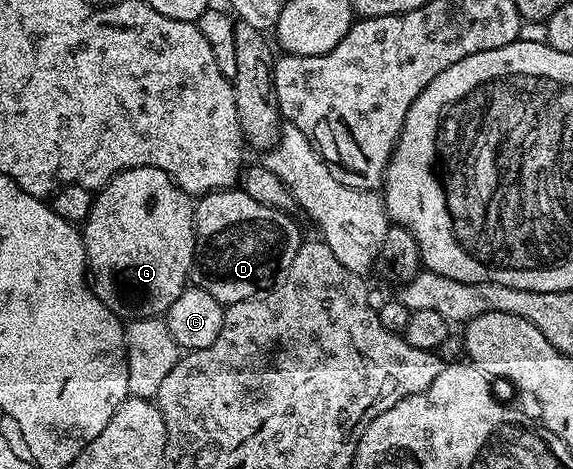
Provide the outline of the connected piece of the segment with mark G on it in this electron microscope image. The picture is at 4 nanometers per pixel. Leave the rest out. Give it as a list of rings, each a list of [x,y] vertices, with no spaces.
[[[137,167],[136,169],[122,171],[95,194],[92,209],[88,213],[85,223],[81,224],[80,230],[86,250],[88,271],[92,276],[94,295],[109,311],[113,307],[126,307],[126,311],[146,311],[151,317],[162,317],[165,316],[166,311],[172,305],[172,301],[176,301],[176,297],[180,297],[180,293],[186,290],[194,265],[194,203],[191,196],[180,190],[171,181],[168,173],[164,173],[155,167]]]

